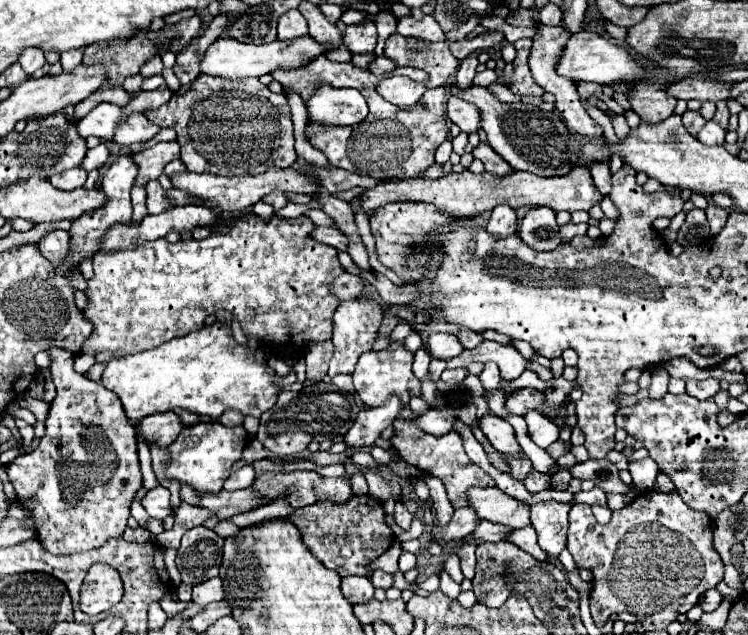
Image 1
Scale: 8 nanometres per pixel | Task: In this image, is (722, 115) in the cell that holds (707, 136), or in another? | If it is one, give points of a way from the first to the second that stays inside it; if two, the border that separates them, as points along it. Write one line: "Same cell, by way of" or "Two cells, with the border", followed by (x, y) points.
Two cells, with the border (713, 119), (715, 122), (717, 122), (717, 124), (720, 124), (726, 131)

